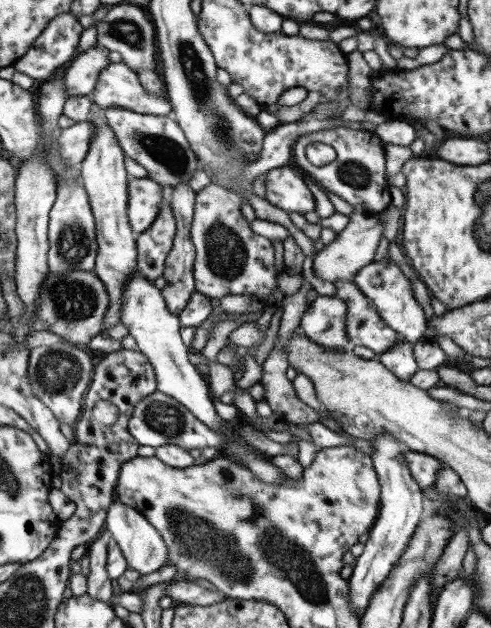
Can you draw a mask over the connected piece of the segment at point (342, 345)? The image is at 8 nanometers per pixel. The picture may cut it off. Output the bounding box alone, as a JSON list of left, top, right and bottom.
[300,295,349,350]

